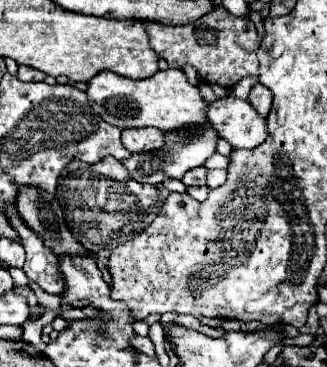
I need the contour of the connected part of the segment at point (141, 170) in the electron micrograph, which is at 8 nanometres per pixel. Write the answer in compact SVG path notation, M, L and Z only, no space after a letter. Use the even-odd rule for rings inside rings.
M209 126L201 138L197 134L165 134L165 150L145 152L145 154L131 154L131 158L123 160L121 164L131 172L133 180L139 180L141 184L153 184L159 186L165 178L181 178L187 170L203 166L203 162L215 152L217 144L217 132Z

